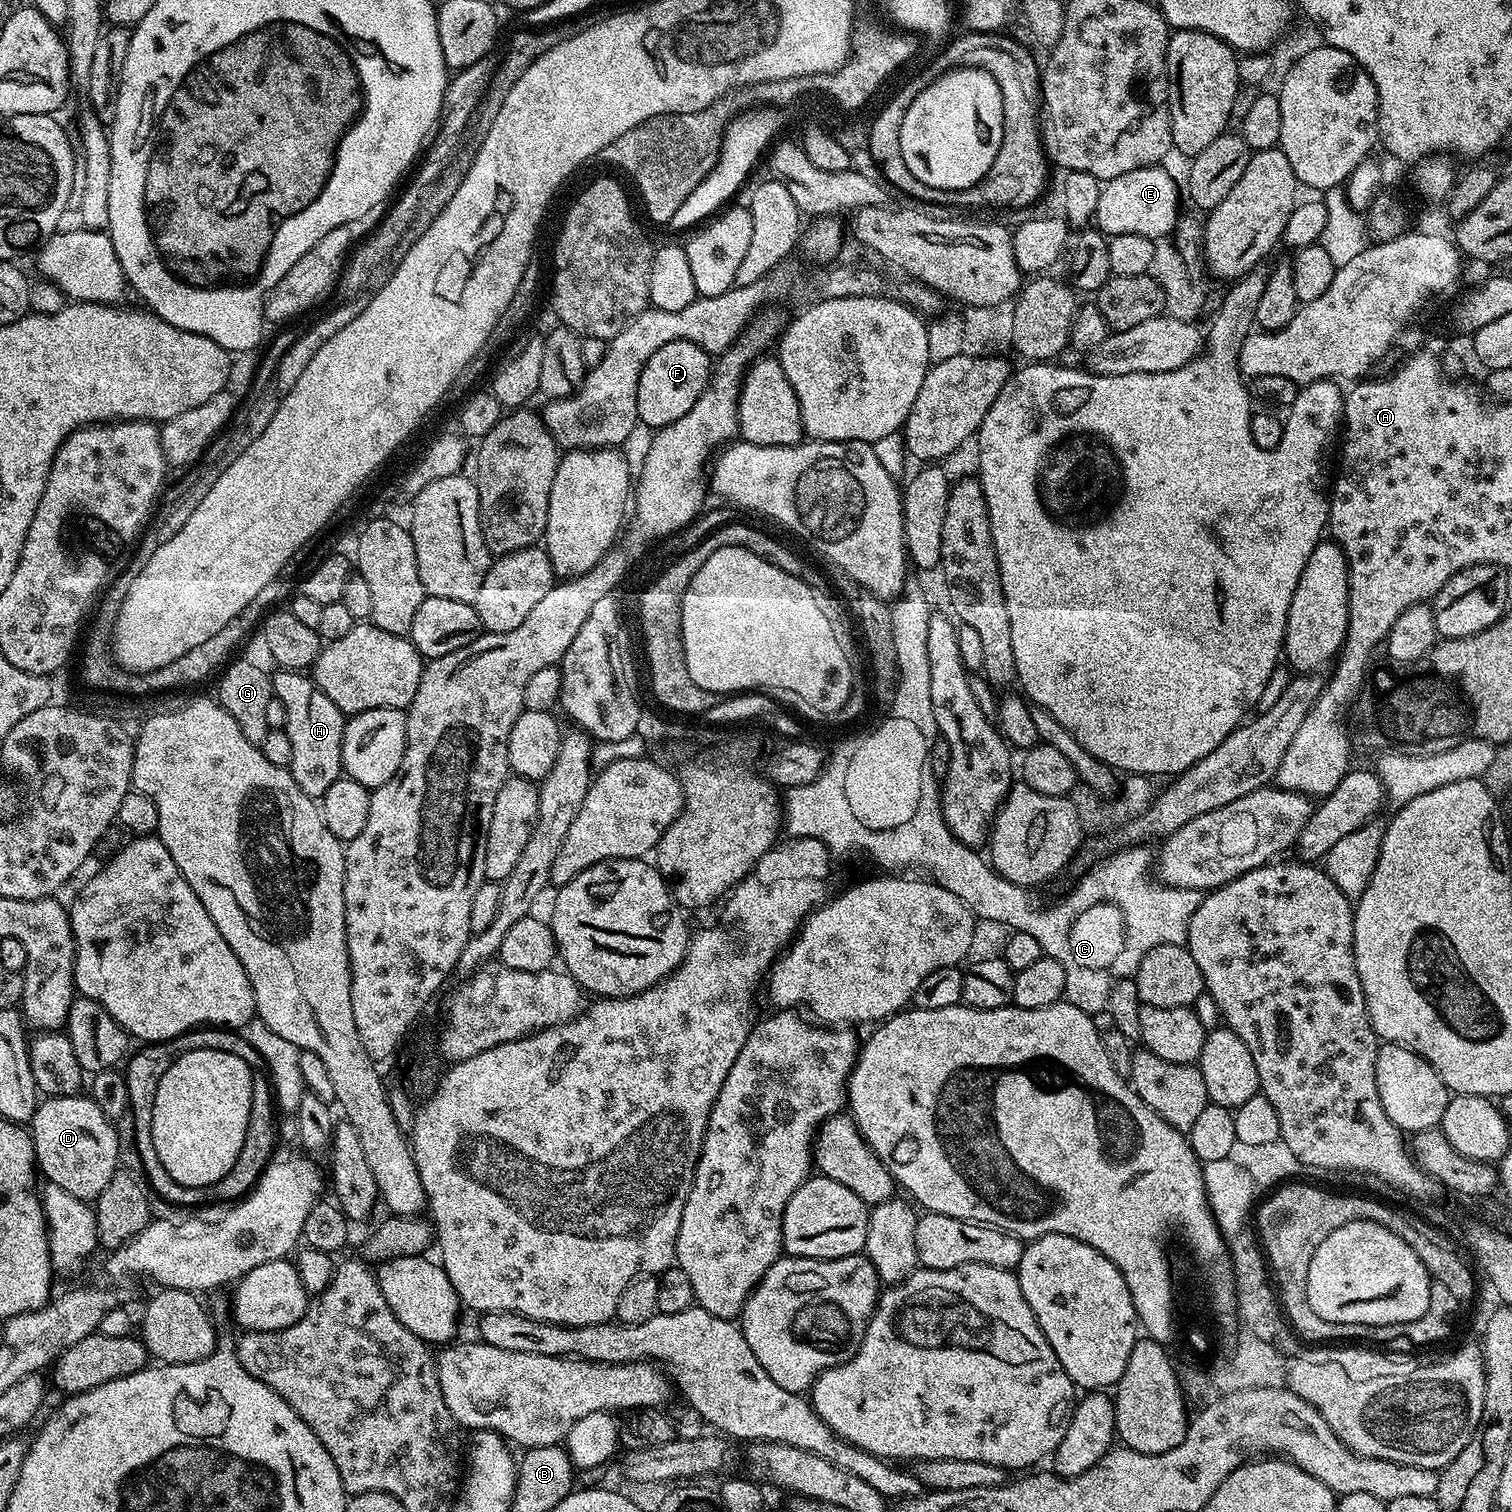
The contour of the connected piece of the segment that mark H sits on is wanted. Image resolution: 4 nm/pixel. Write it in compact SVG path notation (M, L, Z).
M276 670L271 673L271 678L274 699L282 702L282 706L286 706L286 722L282 730L290 738L290 746L292 746L290 771L294 782L298 782L298 790L302 790L302 794L313 798L323 798L326 790L330 790L330 786L334 786L334 782L342 779L344 771L342 738L346 723L345 713L340 712L338 706L334 706L334 702L330 702L330 698L326 698L326 694L322 694L322 690L312 680L311 675L304 672Z

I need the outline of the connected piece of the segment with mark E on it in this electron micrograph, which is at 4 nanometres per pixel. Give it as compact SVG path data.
M1164 166L1130 170L1118 178L1107 181L1100 189L1098 210L1094 224L1105 236L1118 234L1142 234L1153 240L1159 236L1171 236L1176 231L1180 211L1182 192L1176 189L1176 180L1164 169Z

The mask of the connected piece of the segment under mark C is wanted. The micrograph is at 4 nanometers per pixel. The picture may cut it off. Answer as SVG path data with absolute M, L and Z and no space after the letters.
M930 834L930 844L938 842L942 846L916 846L916 852L904 854L902 862L918 862L918 870L923 870L935 883L941 884L958 898L972 912L977 921L989 920L992 924L1009 924L1014 932L1025 932L1038 938L1038 946L1042 946L1045 956L1054 958L1066 970L1066 986L1064 994L1067 1003L1078 1006L1078 1010L1089 1014L1103 1013L1108 1006L1108 995L1112 989L1114 978L1135 977L1142 958L1154 946L1163 944L1188 943L1188 927L1194 910L1198 910L1202 899L1201 889L1171 888L1169 884L1161 884L1154 878L1150 869L1154 864L1154 856L1144 846L1124 846L1113 856L1105 855L1068 893L1064 900L1052 904L1049 908L1035 908L1028 901L1029 893L1020 885L1010 882L997 874L996 869L983 855L980 856L975 847L963 844L954 834Z

